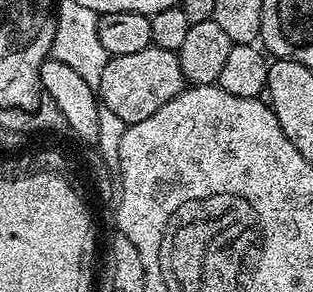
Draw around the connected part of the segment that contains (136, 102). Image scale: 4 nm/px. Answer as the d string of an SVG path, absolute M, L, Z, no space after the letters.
M154 45L141 49L141 53L128 53L126 57L110 56L105 69L99 74L97 95L102 106L117 113L121 121L133 124L145 121L152 113L157 113L165 101L177 97L185 90L185 80L181 73L178 54Z

